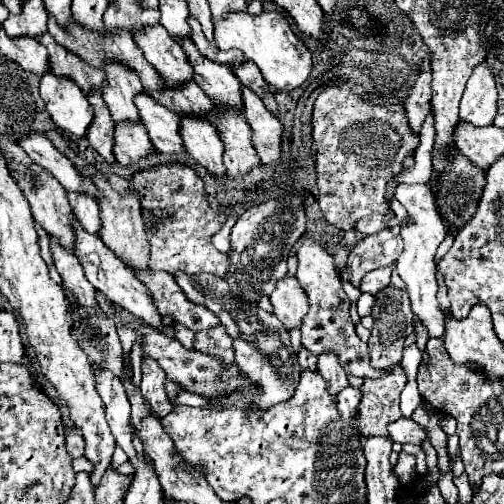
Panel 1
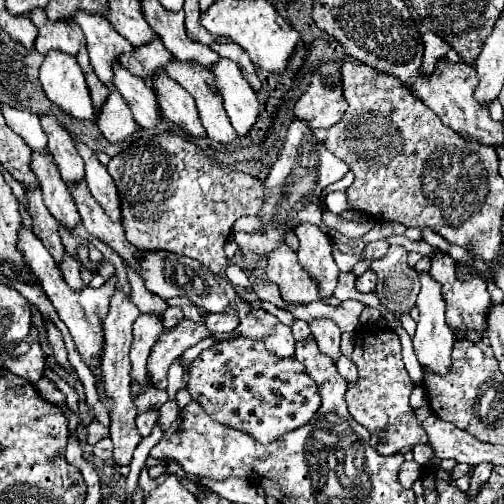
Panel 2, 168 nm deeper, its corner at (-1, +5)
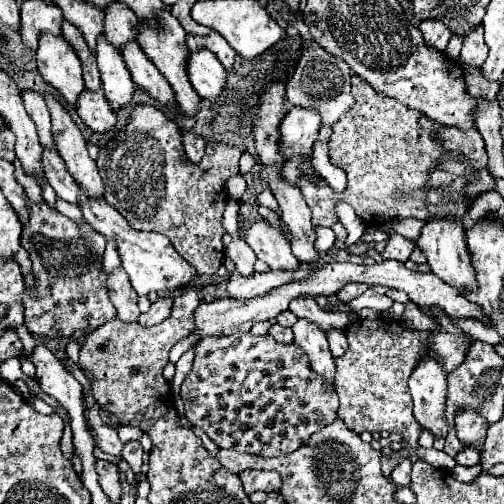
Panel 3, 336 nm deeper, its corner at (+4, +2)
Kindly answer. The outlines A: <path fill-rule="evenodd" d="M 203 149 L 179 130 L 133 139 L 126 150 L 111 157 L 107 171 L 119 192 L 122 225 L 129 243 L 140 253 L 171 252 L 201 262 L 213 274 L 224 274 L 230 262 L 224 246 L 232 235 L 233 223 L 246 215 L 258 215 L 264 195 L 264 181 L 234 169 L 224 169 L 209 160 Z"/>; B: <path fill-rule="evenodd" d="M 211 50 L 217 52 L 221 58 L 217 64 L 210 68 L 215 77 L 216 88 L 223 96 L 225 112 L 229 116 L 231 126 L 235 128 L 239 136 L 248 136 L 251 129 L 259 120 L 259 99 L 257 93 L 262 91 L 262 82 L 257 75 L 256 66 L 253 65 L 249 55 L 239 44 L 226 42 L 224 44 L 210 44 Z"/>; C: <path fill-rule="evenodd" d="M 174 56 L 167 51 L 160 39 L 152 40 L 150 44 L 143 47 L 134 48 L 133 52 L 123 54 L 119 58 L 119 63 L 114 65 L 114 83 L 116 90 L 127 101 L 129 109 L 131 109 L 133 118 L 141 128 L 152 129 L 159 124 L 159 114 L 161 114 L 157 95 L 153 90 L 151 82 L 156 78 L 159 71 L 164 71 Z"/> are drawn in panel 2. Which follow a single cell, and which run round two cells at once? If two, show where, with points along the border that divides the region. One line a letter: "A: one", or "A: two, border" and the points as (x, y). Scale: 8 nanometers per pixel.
A: one
B: two, border (221, 58), (230, 59), (256, 93)
C: two, border (119, 63), (131, 74), (150, 82)

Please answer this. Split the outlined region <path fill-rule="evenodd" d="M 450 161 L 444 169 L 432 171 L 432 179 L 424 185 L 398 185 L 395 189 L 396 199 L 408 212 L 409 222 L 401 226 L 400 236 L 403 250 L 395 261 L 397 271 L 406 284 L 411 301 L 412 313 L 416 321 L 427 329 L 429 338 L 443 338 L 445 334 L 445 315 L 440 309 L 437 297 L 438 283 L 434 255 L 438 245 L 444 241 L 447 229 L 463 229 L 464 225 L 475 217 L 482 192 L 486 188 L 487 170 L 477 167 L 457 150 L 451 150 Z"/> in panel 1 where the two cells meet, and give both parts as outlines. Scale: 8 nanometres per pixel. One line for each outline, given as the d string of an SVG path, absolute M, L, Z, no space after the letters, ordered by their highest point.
M451 150L449 158L450 161L444 169L432 171L432 179L427 184L431 187L436 207L447 229L458 232L475 217L482 192L486 188L487 170L477 167L457 150Z
M428 184L419 185L398 185L395 189L396 199L408 212L409 222L406 226L401 226L400 236L403 240L403 250L395 261L397 271L406 284L405 291L408 292L411 301L412 313L416 321L427 329L429 338L443 338L445 334L445 315L440 309L437 297L438 283L436 282L436 268L434 255L438 245L446 237L447 226L440 217L440 212L436 207L435 198Z

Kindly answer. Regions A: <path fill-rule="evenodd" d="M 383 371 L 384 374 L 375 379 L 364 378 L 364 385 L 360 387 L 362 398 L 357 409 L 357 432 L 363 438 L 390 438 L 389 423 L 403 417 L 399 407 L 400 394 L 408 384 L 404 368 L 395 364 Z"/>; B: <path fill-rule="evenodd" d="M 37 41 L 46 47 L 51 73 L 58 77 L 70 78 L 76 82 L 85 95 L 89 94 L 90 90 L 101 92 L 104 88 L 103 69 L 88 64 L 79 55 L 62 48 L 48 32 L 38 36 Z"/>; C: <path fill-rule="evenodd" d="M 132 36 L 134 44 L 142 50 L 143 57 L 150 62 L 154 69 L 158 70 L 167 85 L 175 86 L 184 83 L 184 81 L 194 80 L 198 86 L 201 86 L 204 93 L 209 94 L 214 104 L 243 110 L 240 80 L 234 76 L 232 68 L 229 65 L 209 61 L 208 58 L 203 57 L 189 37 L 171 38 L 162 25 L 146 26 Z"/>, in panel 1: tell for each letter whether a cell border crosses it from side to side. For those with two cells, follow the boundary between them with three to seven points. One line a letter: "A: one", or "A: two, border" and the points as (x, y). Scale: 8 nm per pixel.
A: one
B: one
C: two, border (173, 38), (182, 49), (192, 69), (192, 79)

